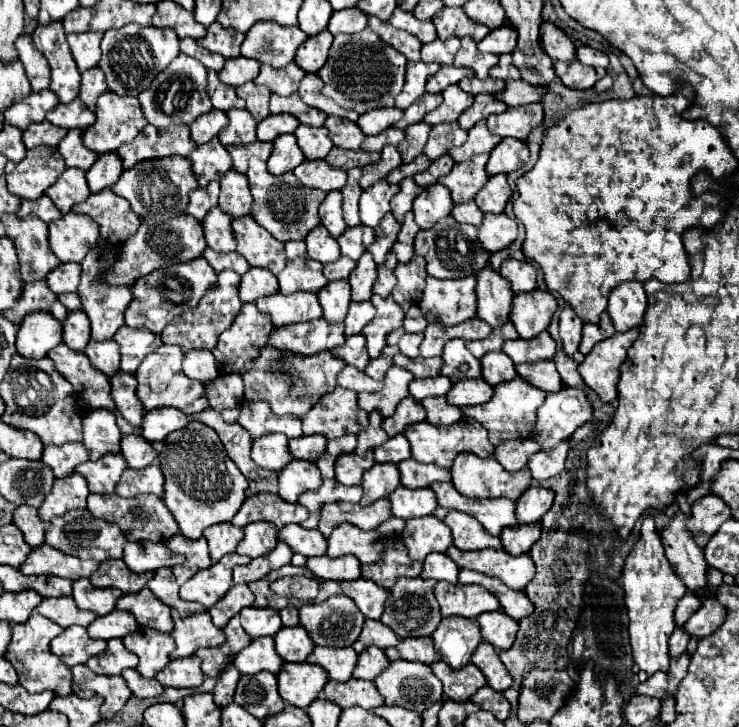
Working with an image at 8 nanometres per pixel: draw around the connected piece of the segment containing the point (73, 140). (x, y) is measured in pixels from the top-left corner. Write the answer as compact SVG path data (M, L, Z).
M68 130L66 138L58 144L58 150L60 150L66 166L74 166L80 170L88 170L98 158L96 152L88 150L82 144L82 130Z

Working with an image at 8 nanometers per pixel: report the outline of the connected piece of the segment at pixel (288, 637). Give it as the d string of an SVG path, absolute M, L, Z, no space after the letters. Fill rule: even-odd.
M292 626L292 628L282 628L276 636L276 652L286 660L286 662L306 662L310 650L314 648L312 638L304 630L304 626Z

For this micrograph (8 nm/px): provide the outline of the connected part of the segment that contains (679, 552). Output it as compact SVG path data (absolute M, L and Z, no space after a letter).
M676 514L670 526L660 534L666 548L666 558L670 560L674 572L682 578L688 590L700 590L706 586L708 564L704 560L704 550L698 548L692 540L692 534L686 530L686 514Z

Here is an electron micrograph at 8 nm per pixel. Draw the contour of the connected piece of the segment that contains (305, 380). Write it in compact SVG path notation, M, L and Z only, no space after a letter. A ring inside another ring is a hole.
M260 346L260 356L244 370L240 370L244 380L244 398L246 400L266 400L272 406L272 412L276 416L298 416L302 418L324 394L332 392L336 388L336 378L340 370L346 366L346 362L340 362L330 350L322 350L320 354L302 356L302 354L282 354L282 350L276 350L274 346Z

